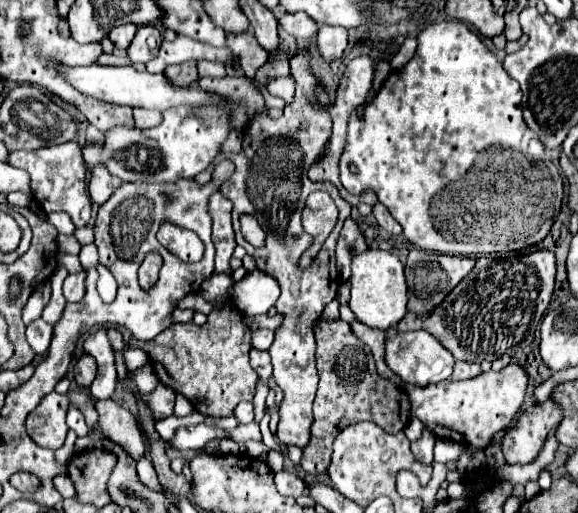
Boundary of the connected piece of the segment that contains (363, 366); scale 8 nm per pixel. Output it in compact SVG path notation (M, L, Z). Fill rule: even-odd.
M320 321L314 329L316 335L316 367L320 375L318 393L314 399L314 423L310 443L302 453L302 467L312 475L322 475L330 467L332 443L338 433L358 421L372 419L386 433L394 435L408 425L410 403L406 391L394 385L390 379L384 379L376 371L376 363L372 351L366 343L362 343L352 327L344 321ZM402 403L402 415L400 415Z

